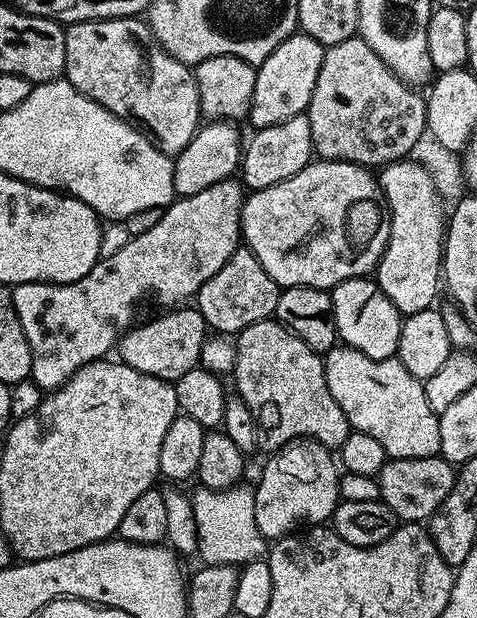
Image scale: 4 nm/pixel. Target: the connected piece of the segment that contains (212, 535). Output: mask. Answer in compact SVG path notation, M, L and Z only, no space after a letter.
M240 483L225 490L199 487L190 498L199 540L197 557L203 565L242 567L250 561L260 560L268 552L268 542L257 529L254 492L245 486L246 484Z

